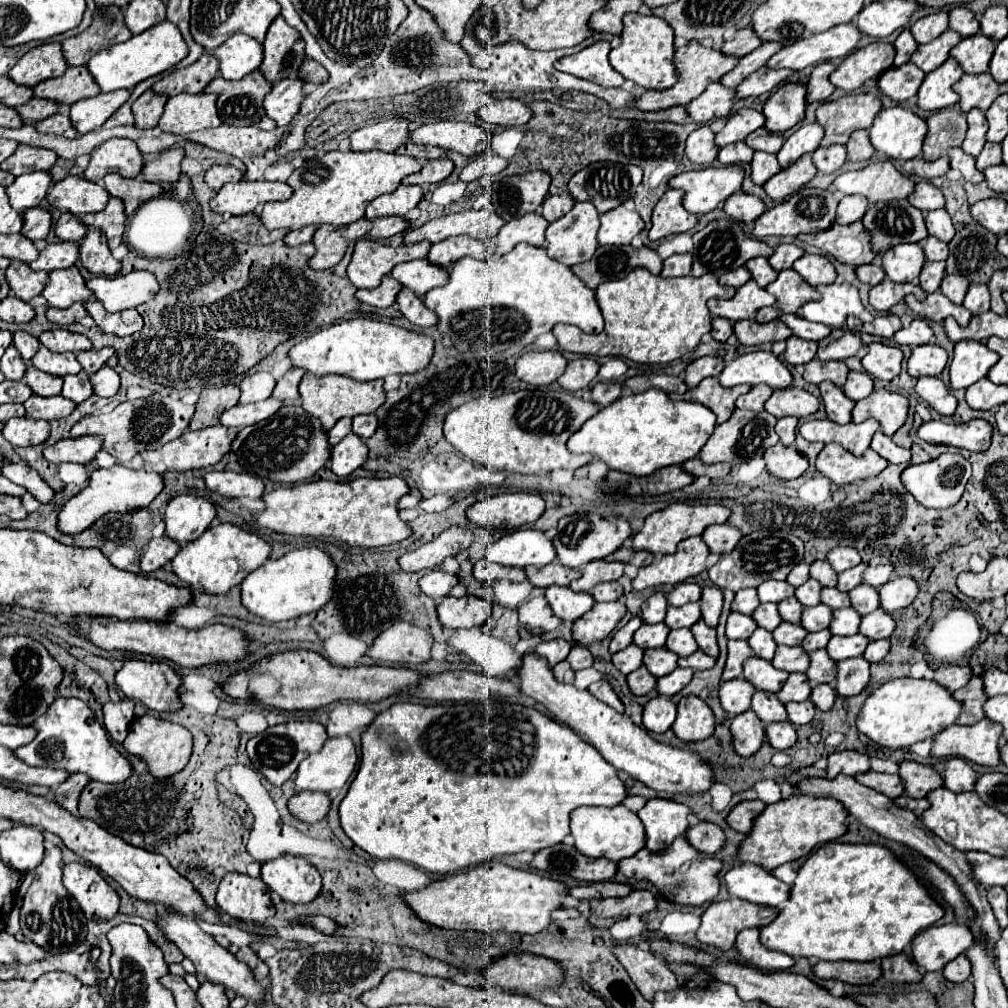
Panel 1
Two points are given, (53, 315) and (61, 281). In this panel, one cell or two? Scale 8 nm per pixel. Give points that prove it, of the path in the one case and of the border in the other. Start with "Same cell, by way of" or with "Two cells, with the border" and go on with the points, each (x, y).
Two cells, with the border (49, 307), (61, 308), (62, 310), (65, 310), (66, 308), (69, 308), (70, 306), (72, 306), (72, 304), (75, 304), (76, 302), (84, 303)

